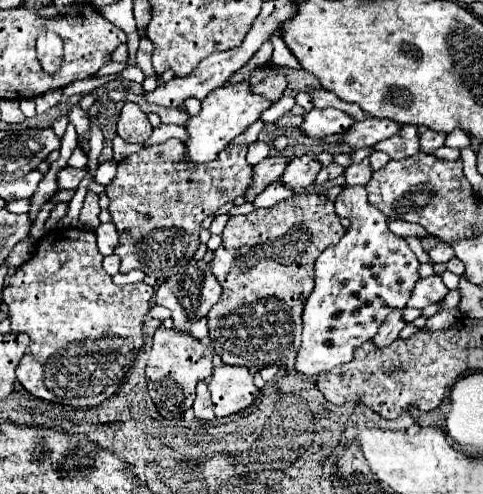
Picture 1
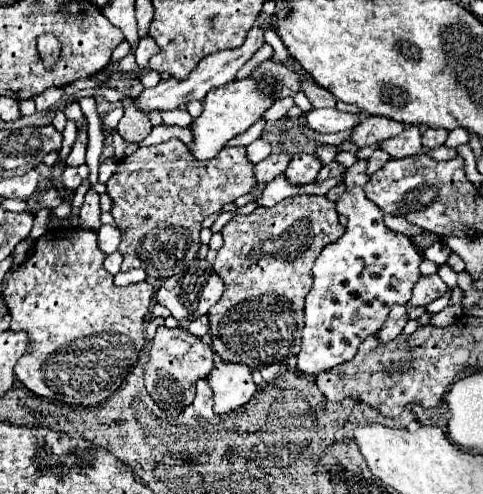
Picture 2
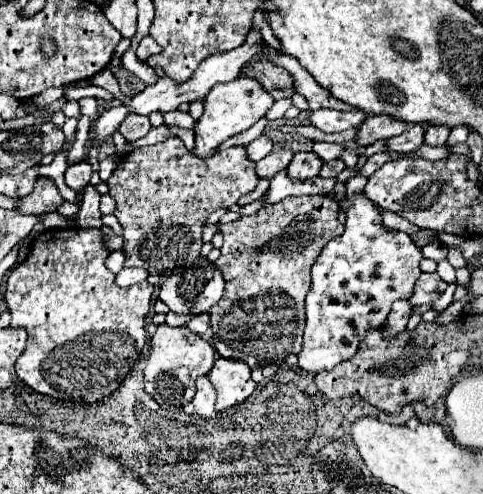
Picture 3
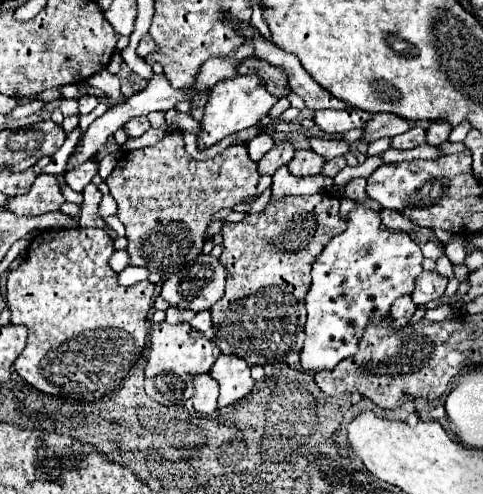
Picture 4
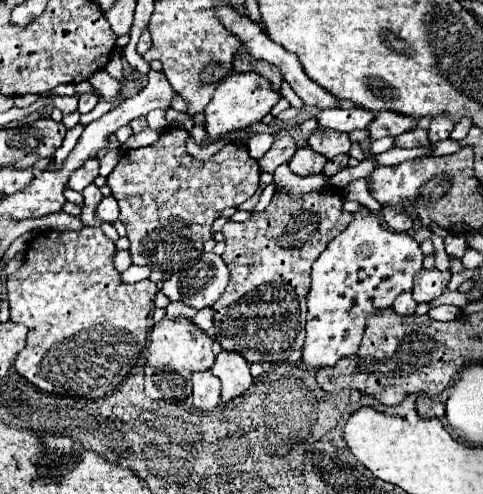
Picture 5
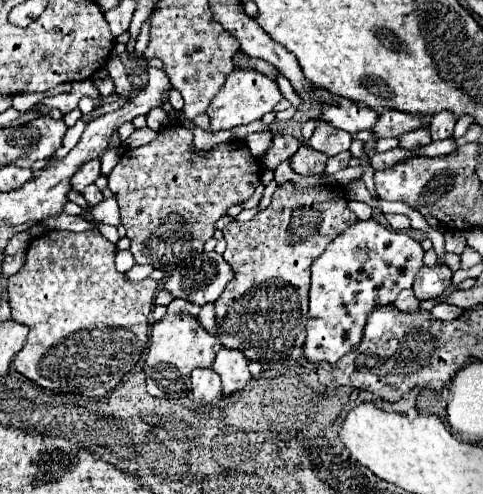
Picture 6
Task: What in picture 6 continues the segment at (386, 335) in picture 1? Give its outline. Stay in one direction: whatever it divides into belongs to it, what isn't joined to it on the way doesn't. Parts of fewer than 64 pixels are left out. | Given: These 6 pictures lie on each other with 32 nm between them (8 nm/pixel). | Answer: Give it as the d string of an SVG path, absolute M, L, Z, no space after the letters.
M404 290L404 292L398 294L398 298L394 300L394 304L396 304L396 308L400 312L414 312L414 310L418 310L420 302L416 300L416 296L414 296L412 290Z

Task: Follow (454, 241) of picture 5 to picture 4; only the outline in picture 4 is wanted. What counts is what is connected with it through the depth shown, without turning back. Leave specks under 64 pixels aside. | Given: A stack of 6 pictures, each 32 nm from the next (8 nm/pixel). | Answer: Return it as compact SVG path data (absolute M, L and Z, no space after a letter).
M454 236L454 240L446 244L446 256L448 256L448 260L450 260L454 266L464 264L464 256L466 256L466 254L464 254L464 238Z

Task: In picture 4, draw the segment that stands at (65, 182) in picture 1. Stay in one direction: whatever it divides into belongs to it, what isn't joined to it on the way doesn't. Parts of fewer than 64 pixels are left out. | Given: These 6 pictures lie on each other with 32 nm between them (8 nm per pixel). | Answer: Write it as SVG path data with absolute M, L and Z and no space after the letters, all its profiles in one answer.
M88 160L88 162L84 162L84 164L80 164L80 166L76 166L76 168L72 168L72 170L66 172L66 184L72 190L82 192L90 184L90 180L92 180L92 176L96 172L98 172L98 164L92 162L92 160Z

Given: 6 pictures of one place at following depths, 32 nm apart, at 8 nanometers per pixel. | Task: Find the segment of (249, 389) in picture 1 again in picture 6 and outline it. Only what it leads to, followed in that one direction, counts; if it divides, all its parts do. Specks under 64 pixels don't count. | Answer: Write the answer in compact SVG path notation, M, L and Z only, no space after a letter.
M222 348L216 354L212 370L222 378L222 396L232 396L246 388L246 384L252 380L252 374L248 370L248 360L244 354L236 350Z

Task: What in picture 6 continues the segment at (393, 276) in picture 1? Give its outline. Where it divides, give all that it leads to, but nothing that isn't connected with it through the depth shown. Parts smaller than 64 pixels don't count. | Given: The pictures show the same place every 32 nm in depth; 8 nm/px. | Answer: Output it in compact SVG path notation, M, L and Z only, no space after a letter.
M374 218L370 220L356 220L346 232L336 236L324 254L318 256L312 264L312 286L310 286L310 310L308 310L308 322L306 322L306 342L304 342L304 356L308 362L328 362L336 364L338 358L344 354L356 350L356 344L362 340L362 332L366 326L368 314L378 308L392 304L396 296L404 288L412 288L414 276L422 268L424 250L422 246L412 240L406 232L394 232L384 226L380 226Z

